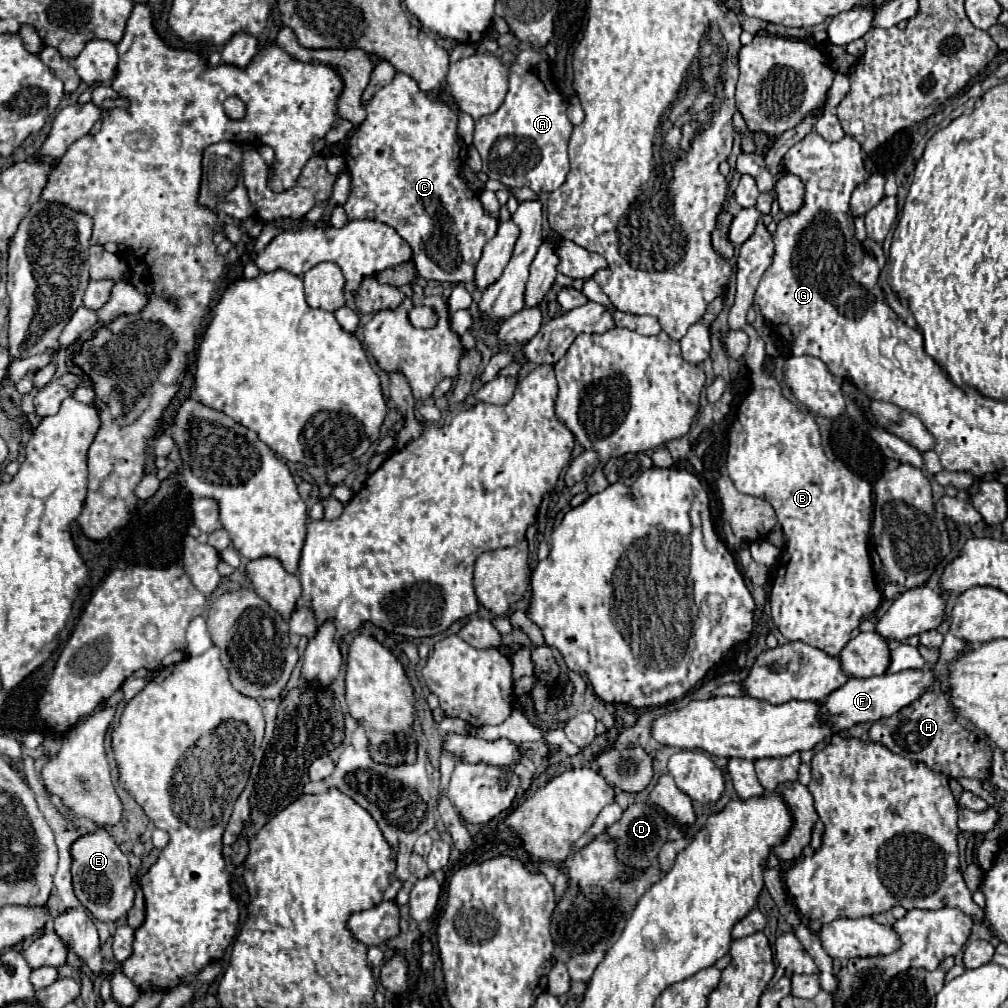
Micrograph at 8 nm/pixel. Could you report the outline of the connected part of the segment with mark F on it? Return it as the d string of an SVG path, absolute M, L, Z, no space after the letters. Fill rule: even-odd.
M902 670L896 674L882 674L874 678L850 678L838 692L832 692L826 700L822 700L822 720L838 730L848 730L860 722L876 722L880 718L894 716L904 706L918 700L924 692L934 688L936 684L934 670Z

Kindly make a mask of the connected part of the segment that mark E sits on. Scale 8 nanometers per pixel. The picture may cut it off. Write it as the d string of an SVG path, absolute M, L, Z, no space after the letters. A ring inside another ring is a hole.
M104 828L86 834L72 844L72 858L74 858L72 864L74 892L78 900L84 904L84 908L102 922L114 922L126 916L134 904L134 888L128 858L126 854L122 854L114 838Z

